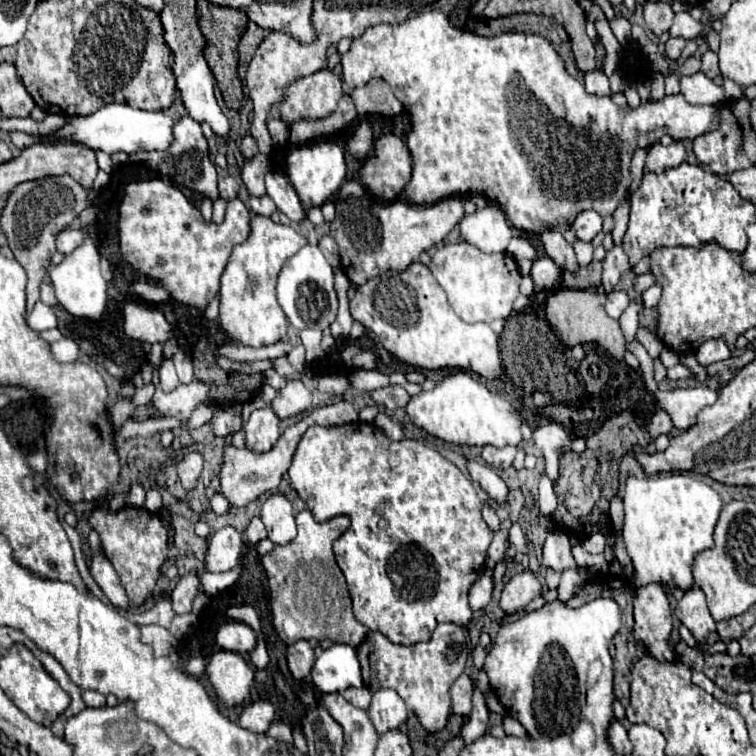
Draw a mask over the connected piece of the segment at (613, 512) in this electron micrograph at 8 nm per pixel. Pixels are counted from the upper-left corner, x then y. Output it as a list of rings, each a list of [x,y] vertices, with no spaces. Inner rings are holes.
[[[616,495],[610,501],[610,519],[612,519],[612,527],[614,529],[622,529],[624,527],[624,507],[622,507],[622,497]]]

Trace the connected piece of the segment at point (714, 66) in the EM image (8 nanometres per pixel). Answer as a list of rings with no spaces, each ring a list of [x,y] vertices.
[[[706,51],[702,55],[702,73],[710,79],[718,77],[720,75],[720,69],[718,69],[718,55],[714,51]]]

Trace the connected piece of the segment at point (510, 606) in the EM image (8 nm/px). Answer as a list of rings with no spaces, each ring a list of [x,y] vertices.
[[[522,571],[516,573],[514,577],[510,577],[510,581],[504,585],[502,589],[502,597],[500,597],[500,607],[506,613],[514,613],[524,609],[534,597],[538,597],[542,593],[542,583],[540,579],[532,573],[532,571]]]

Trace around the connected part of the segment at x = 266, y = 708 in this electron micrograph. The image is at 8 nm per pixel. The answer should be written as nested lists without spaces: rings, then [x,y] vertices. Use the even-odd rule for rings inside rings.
[[[254,701],[242,711],[238,723],[244,729],[250,729],[254,733],[264,733],[264,731],[268,731],[272,719],[274,719],[272,703],[270,701]]]

